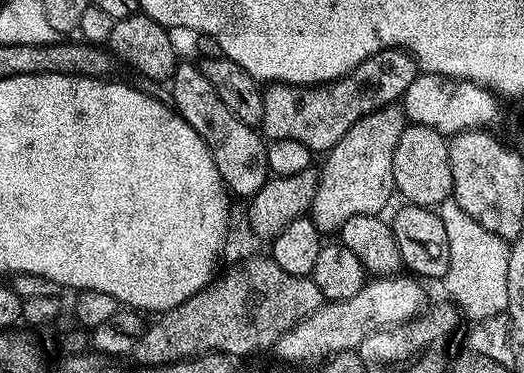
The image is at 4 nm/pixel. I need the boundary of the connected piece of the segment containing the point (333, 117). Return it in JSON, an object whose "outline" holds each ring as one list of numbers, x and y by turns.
{"outline":[[388,48,369,56,360,66,353,68,345,77,338,78,336,82,317,86,268,85,263,90,265,112,261,123,262,133,268,139,298,140,300,144,305,144,305,148,309,148,313,152,332,150,341,140,341,136,345,136,345,132,349,132,349,128,353,124,357,124,357,120,361,120,363,114,373,112,382,106,398,103,409,88,409,84,413,84,413,80,420,72,414,54,402,48]]}

